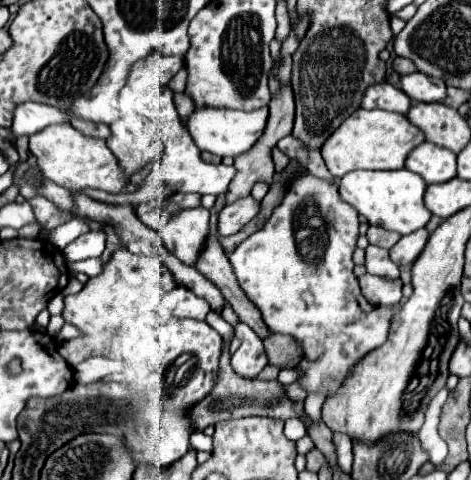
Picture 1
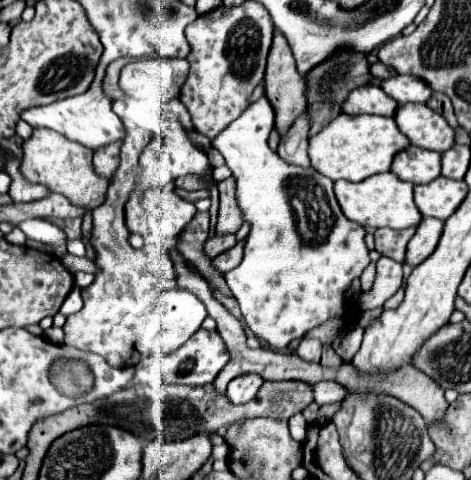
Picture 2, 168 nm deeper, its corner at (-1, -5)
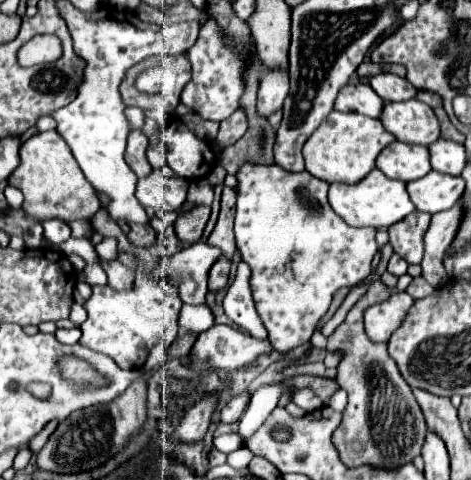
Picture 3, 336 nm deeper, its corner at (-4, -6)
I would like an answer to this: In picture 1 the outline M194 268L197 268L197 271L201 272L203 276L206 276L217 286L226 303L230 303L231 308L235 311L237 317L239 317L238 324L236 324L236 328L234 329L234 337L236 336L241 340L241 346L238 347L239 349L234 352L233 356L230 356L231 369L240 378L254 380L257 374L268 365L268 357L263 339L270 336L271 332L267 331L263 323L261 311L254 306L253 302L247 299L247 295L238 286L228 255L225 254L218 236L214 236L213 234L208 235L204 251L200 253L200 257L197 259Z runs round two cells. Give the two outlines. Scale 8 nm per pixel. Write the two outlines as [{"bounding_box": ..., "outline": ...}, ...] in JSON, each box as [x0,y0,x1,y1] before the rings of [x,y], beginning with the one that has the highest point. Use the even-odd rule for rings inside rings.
[{"bounding_box":[194,235,271,339],"outline":[[[208,235],[204,251],[200,253],[194,268],[197,268],[197,271],[217,286],[226,303],[230,303],[231,308],[239,317],[240,322],[252,328],[261,339],[271,335],[263,323],[261,311],[247,299],[247,295],[238,286],[228,255],[225,254],[218,236]]]},{"bounding_box":[230,321,268,380],"outline":[[[240,321],[234,329],[235,336],[241,340],[241,346],[233,356],[230,356],[231,369],[240,378],[254,380],[268,365],[263,339],[259,338],[247,324]]]}]

